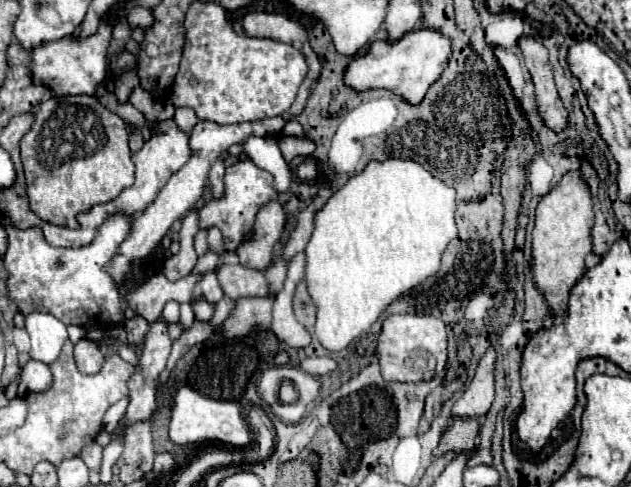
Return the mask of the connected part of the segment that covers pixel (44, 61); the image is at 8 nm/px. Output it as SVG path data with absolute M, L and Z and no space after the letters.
M103 18L97 32L79 38L65 36L53 42L43 42L33 50L33 80L41 80L41 84L49 84L49 90L55 94L95 94L99 82L107 78L109 66L109 42L111 42L111 24Z

